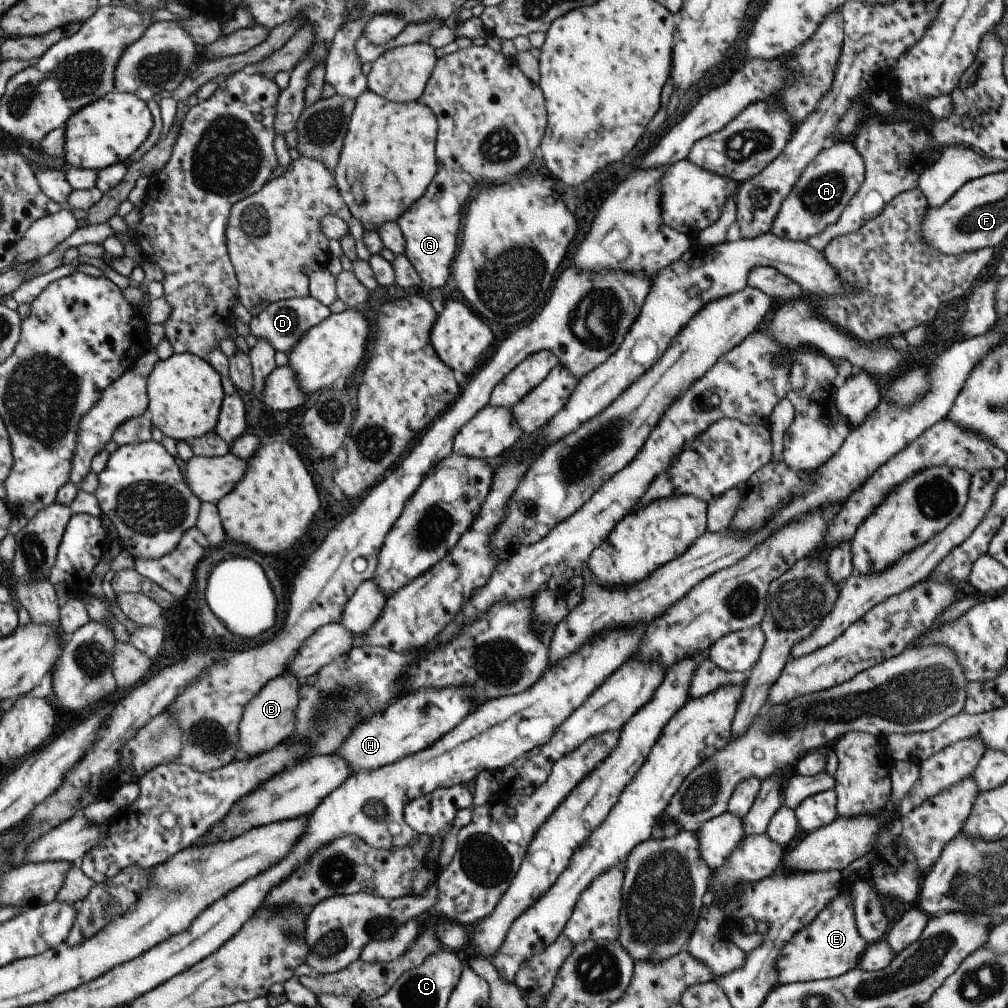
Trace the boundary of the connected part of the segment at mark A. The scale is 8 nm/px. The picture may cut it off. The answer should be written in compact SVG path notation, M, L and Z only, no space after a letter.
M851 140L824 146L803 169L791 190L781 201L770 226L770 233L790 241L803 241L819 234L823 227L833 224L847 206L864 179L864 162Z

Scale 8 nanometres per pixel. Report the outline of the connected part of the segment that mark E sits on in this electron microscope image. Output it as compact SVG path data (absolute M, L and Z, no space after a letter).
M841 878L847 891L837 893L807 926L803 926L782 946L776 958L777 984L802 983L819 979L835 978L858 966L860 956L866 949L866 942L857 932L852 907L851 890L853 882Z

